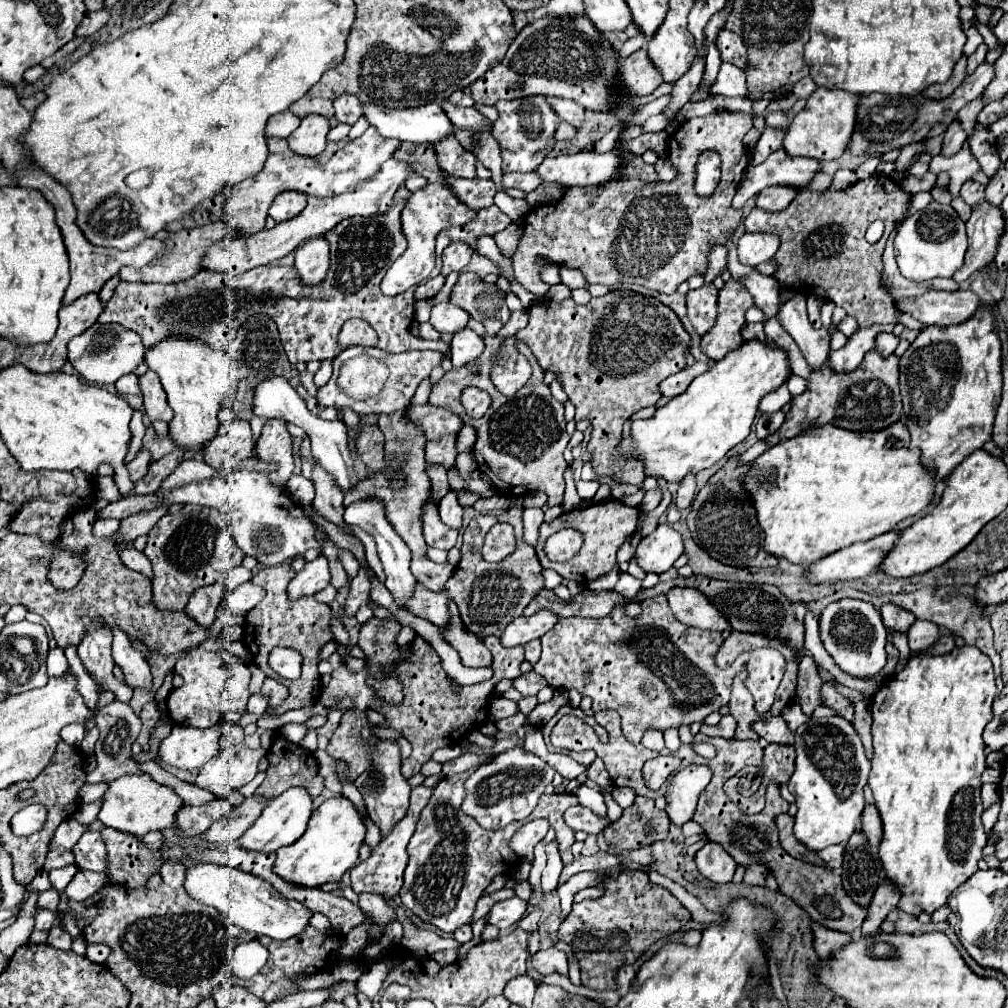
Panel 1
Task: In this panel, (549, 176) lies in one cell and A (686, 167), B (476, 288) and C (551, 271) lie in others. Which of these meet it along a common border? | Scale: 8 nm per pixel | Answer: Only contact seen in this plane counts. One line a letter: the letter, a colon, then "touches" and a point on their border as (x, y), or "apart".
A: touches (588, 185)
B: apart
C: apart

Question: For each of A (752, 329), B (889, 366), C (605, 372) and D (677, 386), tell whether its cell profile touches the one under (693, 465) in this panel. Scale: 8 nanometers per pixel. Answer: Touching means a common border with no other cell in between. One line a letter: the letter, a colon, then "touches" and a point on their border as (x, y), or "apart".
A: touches (755, 338)
B: touches (789, 357)
C: touches (630, 457)
D: touches (690, 383)

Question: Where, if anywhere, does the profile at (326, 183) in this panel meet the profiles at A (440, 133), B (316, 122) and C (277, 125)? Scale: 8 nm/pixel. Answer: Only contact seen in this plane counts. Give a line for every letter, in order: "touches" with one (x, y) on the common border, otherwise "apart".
A: touches (385, 136)
B: touches (297, 152)
C: touches (277, 136)

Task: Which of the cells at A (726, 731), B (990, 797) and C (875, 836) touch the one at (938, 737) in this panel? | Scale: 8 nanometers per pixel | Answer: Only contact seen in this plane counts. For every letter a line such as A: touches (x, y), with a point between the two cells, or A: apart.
A: apart
B: touches (981, 796)
C: touches (882, 824)

